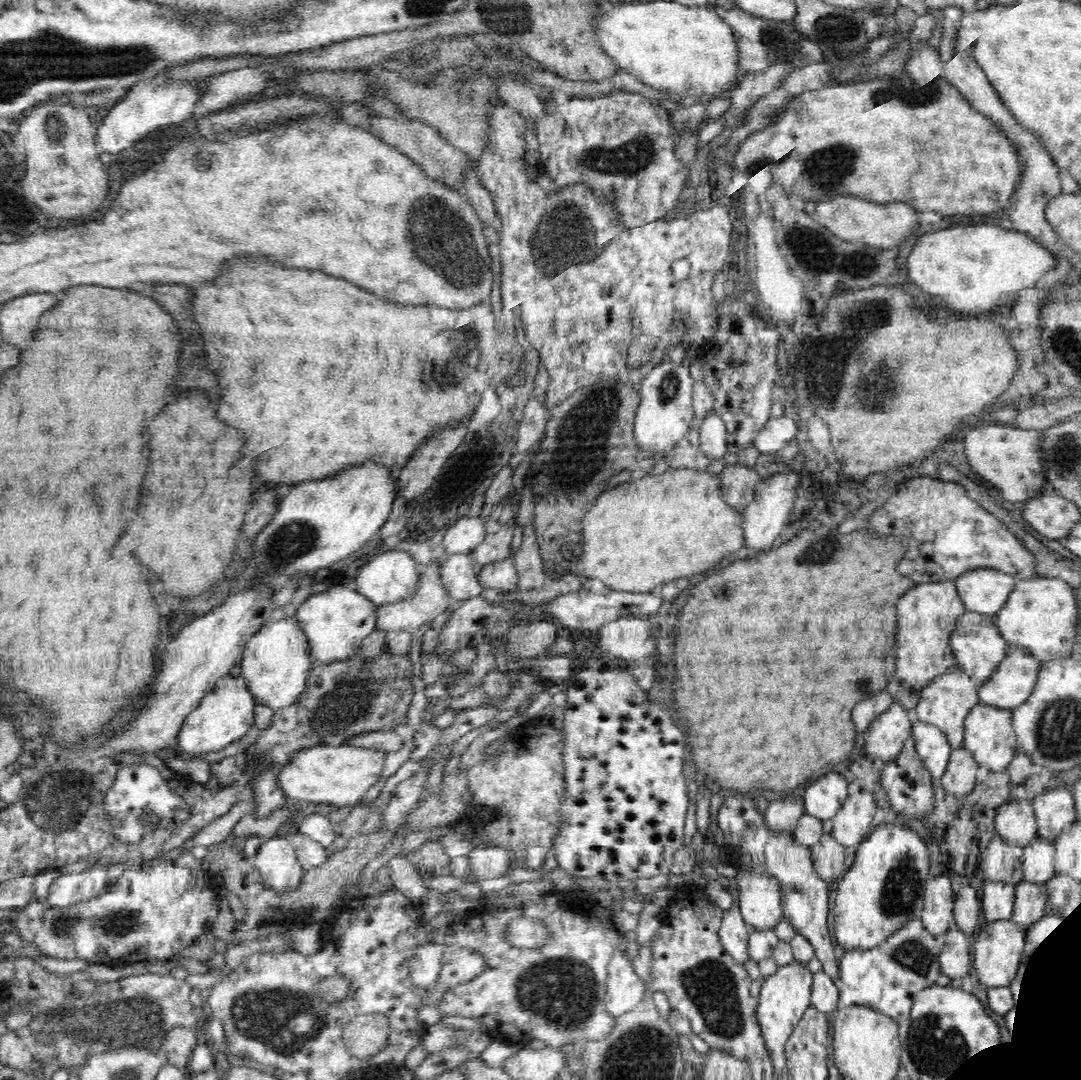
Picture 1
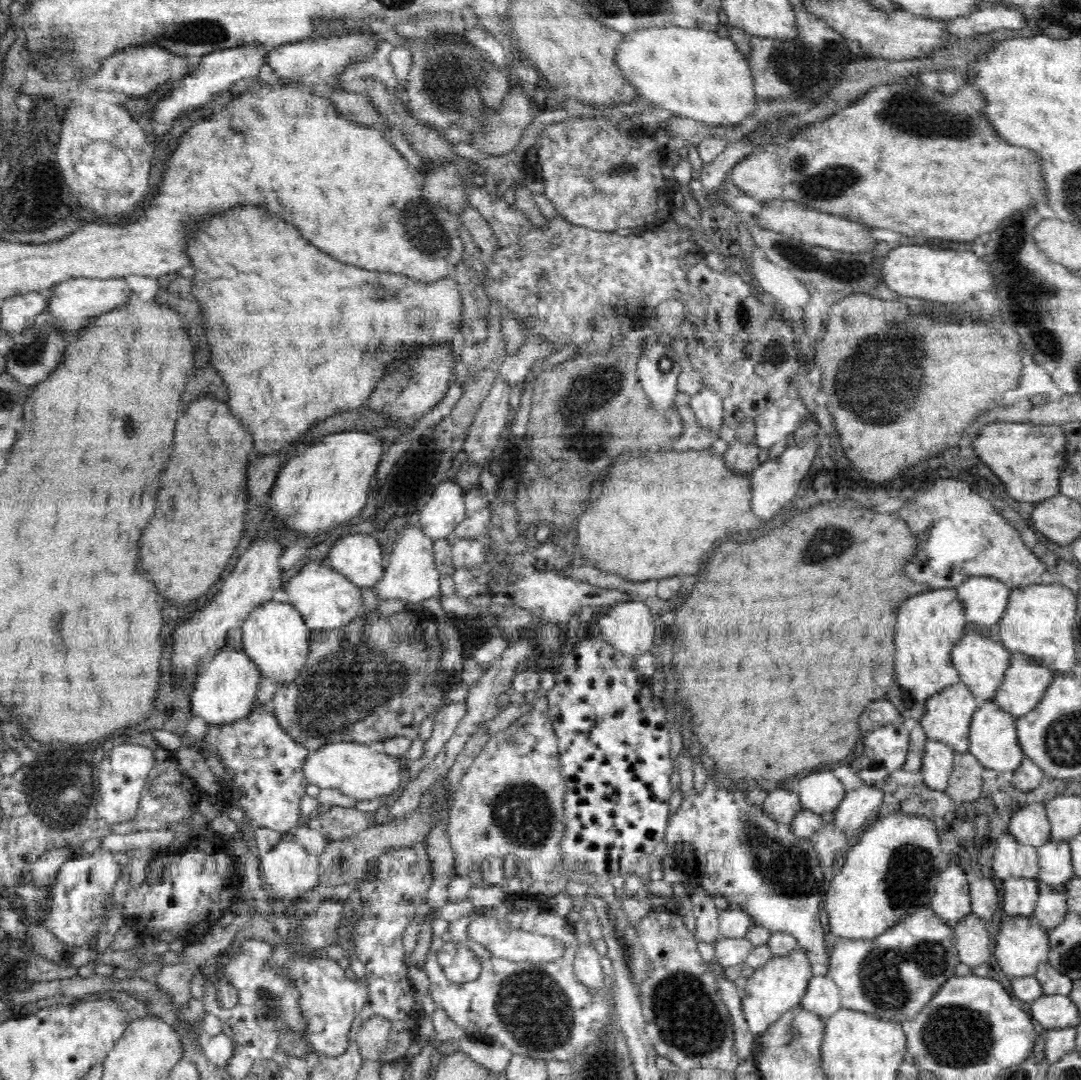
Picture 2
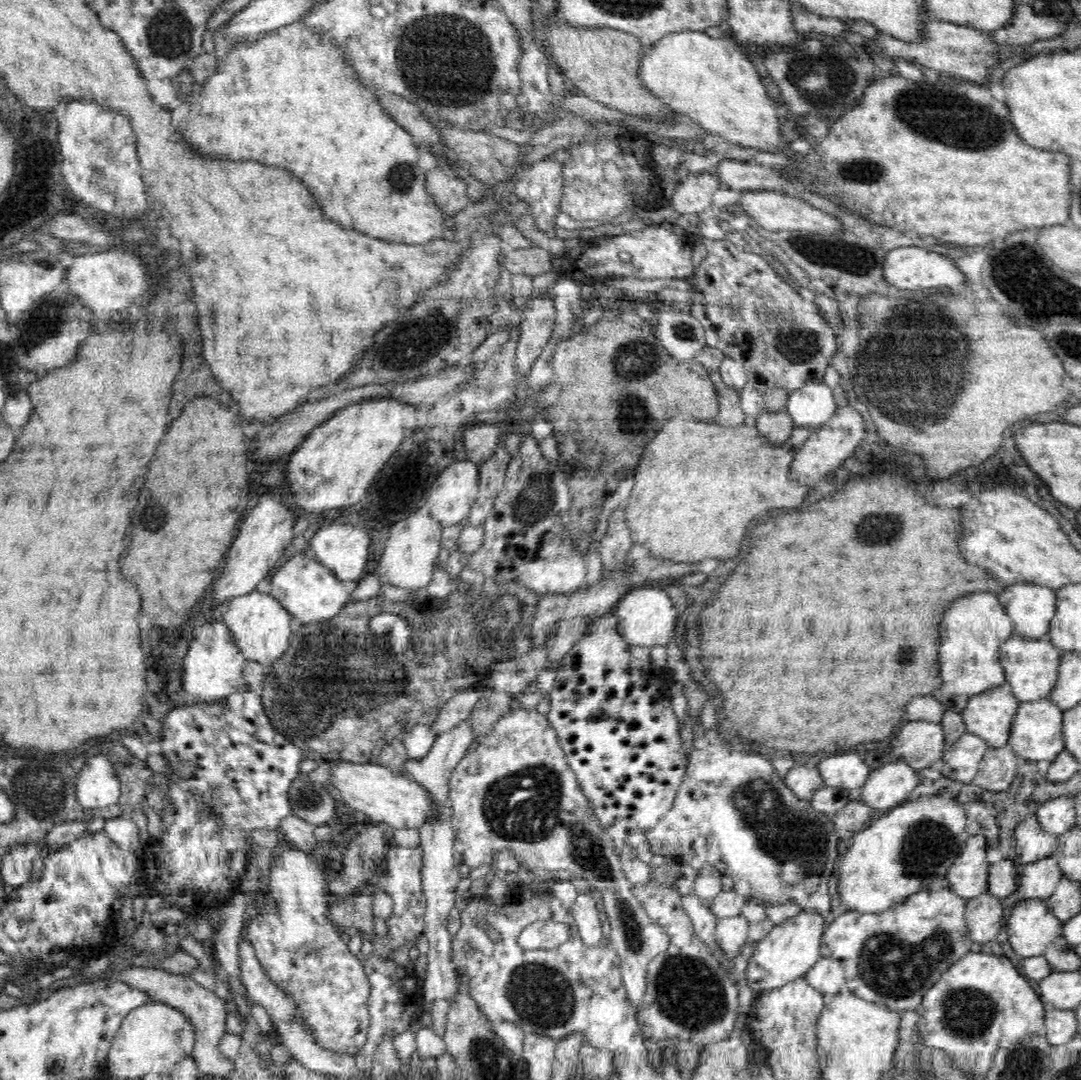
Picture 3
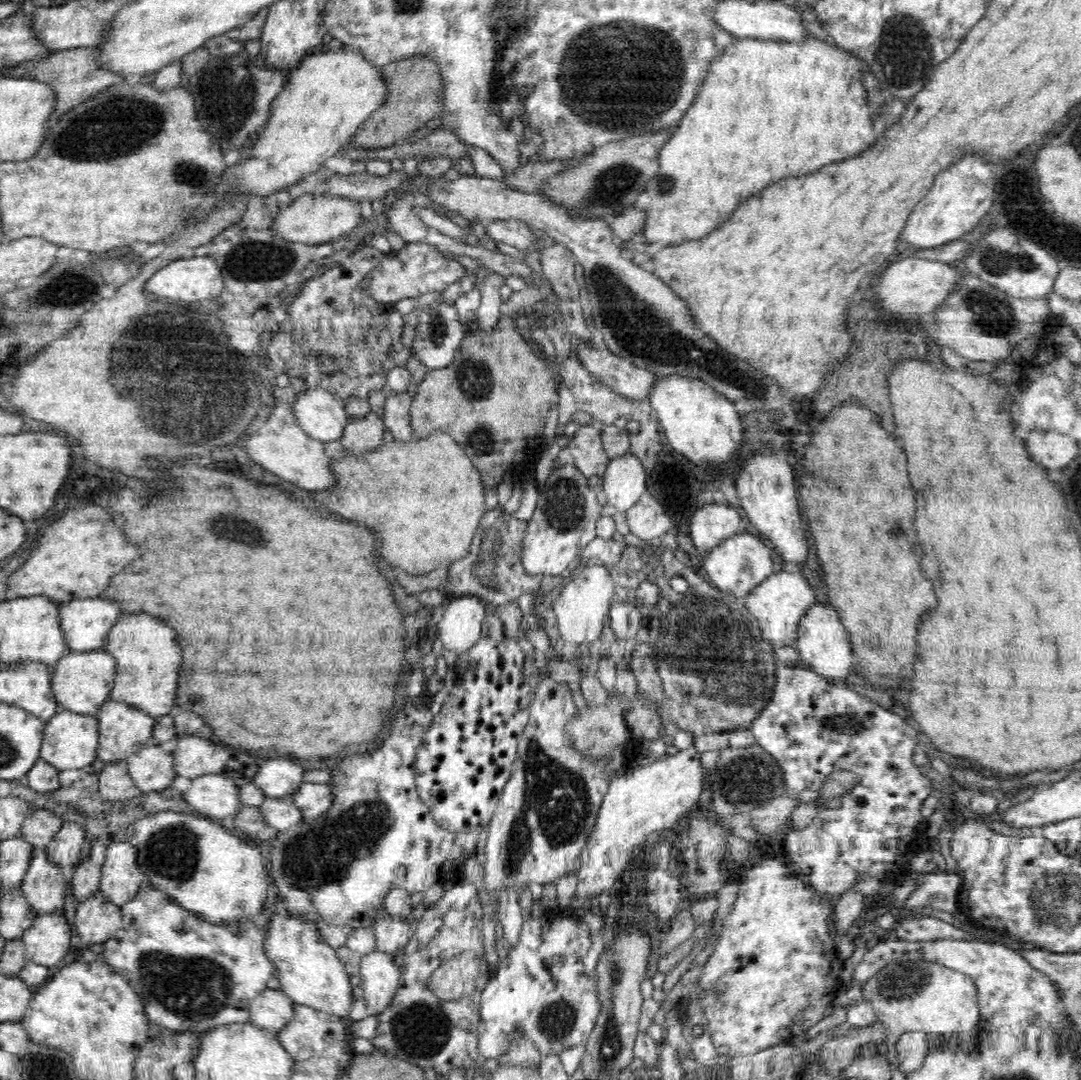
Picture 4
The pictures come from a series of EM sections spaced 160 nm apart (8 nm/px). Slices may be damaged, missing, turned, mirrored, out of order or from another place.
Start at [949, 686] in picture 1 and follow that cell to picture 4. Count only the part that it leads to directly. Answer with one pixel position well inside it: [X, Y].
[122, 730]

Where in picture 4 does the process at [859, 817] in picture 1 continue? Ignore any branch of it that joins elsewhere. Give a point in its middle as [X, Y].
[215, 795]

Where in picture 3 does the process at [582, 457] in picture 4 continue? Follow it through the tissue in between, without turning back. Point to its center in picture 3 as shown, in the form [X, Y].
[494, 471]

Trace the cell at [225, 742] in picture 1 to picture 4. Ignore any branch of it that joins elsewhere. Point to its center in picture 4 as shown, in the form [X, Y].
[824, 651]

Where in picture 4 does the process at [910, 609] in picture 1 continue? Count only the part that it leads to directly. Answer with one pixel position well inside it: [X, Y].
[146, 658]

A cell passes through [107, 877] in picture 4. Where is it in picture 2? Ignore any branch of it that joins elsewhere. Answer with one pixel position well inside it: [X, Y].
[951, 901]

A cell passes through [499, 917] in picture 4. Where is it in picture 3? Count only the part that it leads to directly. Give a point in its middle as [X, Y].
[589, 925]

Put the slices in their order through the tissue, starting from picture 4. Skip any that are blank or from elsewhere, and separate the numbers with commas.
4, 3, 2, 1

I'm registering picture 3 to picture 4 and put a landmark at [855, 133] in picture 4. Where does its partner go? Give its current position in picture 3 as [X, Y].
[212, 102]

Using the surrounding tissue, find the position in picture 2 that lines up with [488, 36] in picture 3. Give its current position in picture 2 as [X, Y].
[490, 54]

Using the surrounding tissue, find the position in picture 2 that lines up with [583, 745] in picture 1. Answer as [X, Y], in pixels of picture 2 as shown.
[565, 751]

